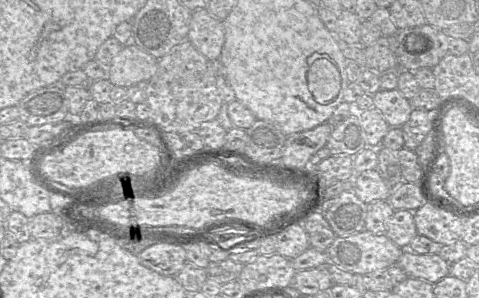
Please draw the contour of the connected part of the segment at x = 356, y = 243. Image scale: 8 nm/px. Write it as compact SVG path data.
M363 229L348 236L336 236L326 252L330 263L366 275L396 264L403 250L386 233Z

